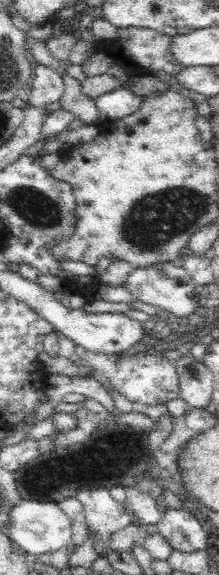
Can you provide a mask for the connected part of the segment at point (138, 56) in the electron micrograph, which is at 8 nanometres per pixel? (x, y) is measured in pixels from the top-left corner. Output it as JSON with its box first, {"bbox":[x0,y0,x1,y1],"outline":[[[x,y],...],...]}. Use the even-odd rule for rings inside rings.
{"bbox":[81,27,185,86],"outline":[[[116,27],[115,38],[98,40],[99,51],[91,53],[81,64],[82,73],[86,77],[104,76],[108,74],[119,85],[128,86],[133,78],[152,76],[158,78],[157,73],[166,73],[169,77],[175,77],[185,68],[170,52],[173,36],[162,32],[156,32],[152,28]]]}

